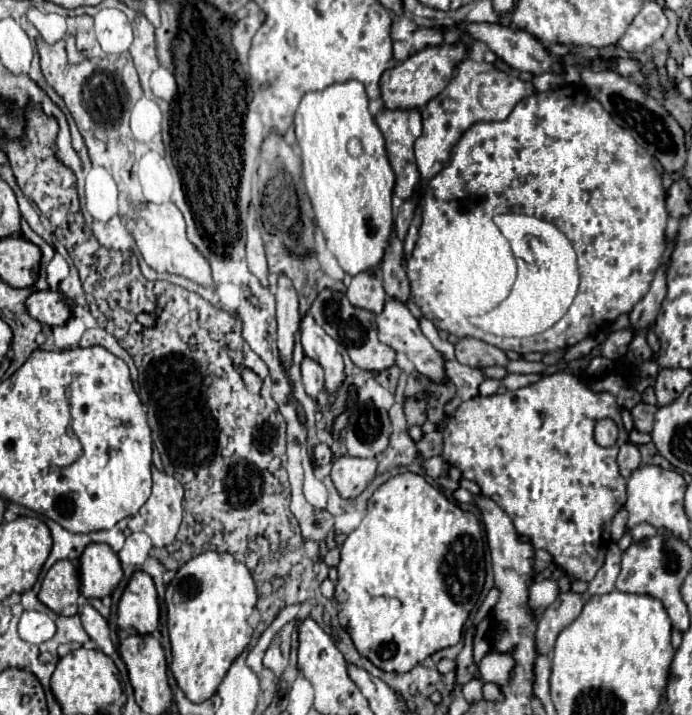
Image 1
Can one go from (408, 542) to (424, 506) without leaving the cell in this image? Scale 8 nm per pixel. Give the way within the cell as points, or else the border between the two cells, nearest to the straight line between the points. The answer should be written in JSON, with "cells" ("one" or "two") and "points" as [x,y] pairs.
{"cells":"one","points":[[423,527]]}

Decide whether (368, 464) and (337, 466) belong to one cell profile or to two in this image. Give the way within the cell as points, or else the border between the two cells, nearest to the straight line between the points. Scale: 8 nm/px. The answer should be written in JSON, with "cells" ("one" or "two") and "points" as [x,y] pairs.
{"cells":"one","points":[[337,465]]}

